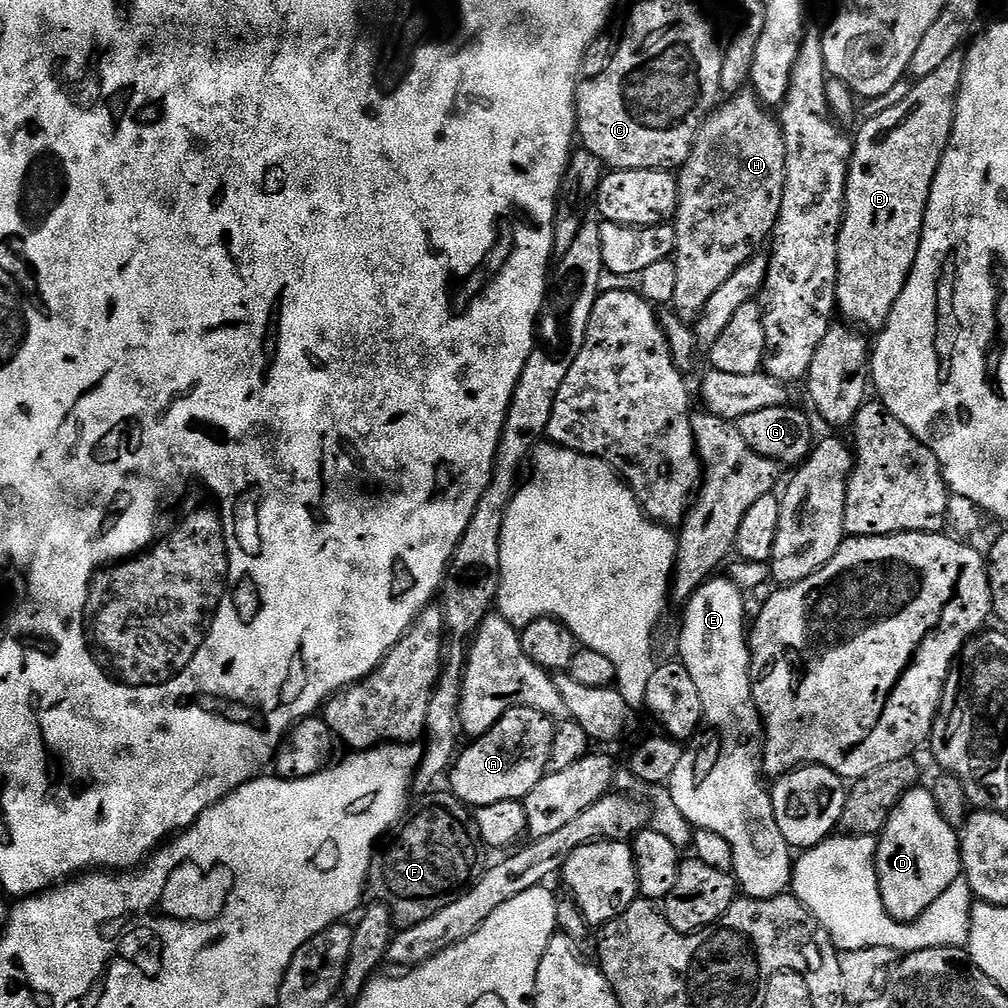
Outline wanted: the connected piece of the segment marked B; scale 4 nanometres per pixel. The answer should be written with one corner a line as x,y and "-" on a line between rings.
963,51
955,52
954,54
950,54
950,58
946,58
946,62
942,62
942,66
938,66
938,70
934,70
934,74
930,74
926,78
922,78
921,80
916,80
913,83
913,88
909,90
908,93
905,94
904,97
901,98
897,104
892,104
889,108
884,108
881,110
877,116
872,116
868,121
865,122
864,125
860,128
860,133
857,134
856,140
854,136
854,143
850,148
850,163
847,165
848,169
848,190
844,193
844,221
838,225
838,235
834,240
834,247
838,250
838,274
836,275
836,303
838,305
839,315
844,315
849,325
852,326
861,326
860,324
865,324
868,328
873,328
873,330
879,330
884,327
884,323
888,320
888,315
890,314
890,310
894,310
894,302
898,302
898,298
902,294
902,290
906,286
906,282
908,281
909,274
912,273
912,267
914,266
914,262
916,261
916,255
918,254
918,246
920,245
920,239
922,238
922,234
924,233
924,219
926,218
926,206
928,205
928,199
930,198
930,190
932,189
932,183
934,182
934,178
936,177
936,171
938,170
938,166
942,162
942,158
944,157
944,152
948,149
948,143
950,142
950,138
952,137
952,127
954,126
954,118
956,117
956,96
960,92
960,83
962,82
962,74
964,73
964,58
965,53

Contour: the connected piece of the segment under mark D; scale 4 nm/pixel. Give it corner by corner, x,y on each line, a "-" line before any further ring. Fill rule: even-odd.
924,786
912,788
904,793
898,806
890,814
876,845
876,879
880,882
880,897
889,917
897,922
919,921
926,909
939,896
946,894
946,890
953,887
961,876
960,837
957,829
952,829
951,822
944,820
935,798
924,789

